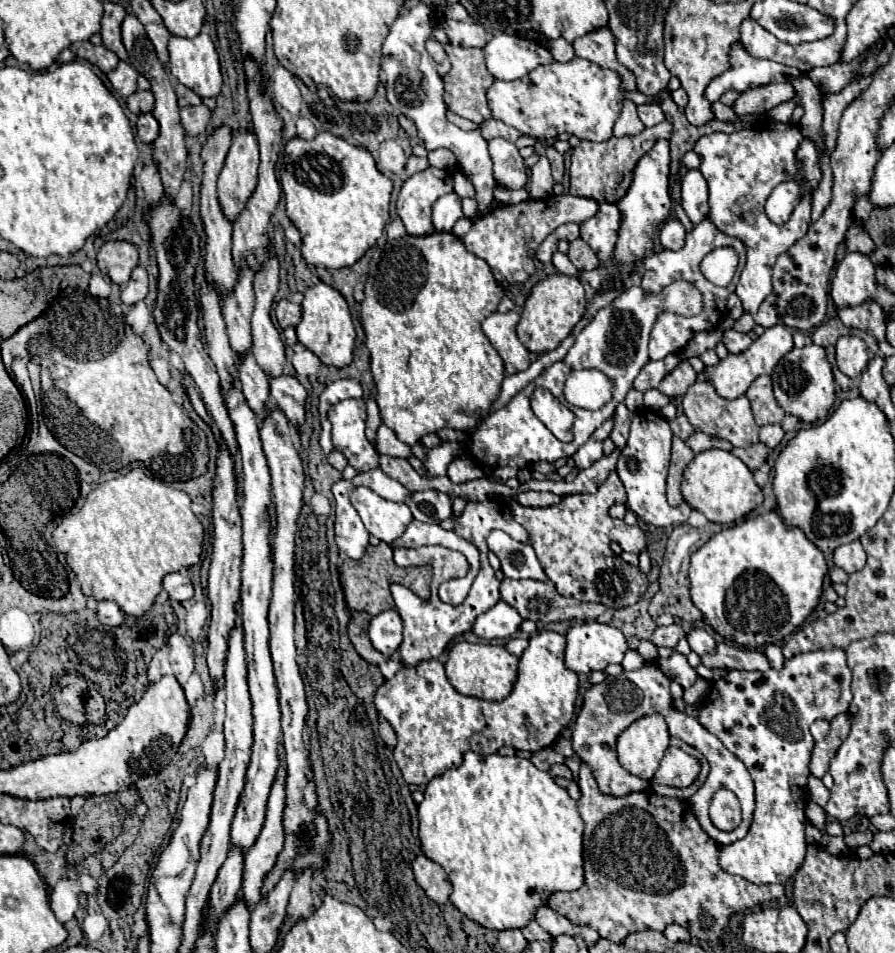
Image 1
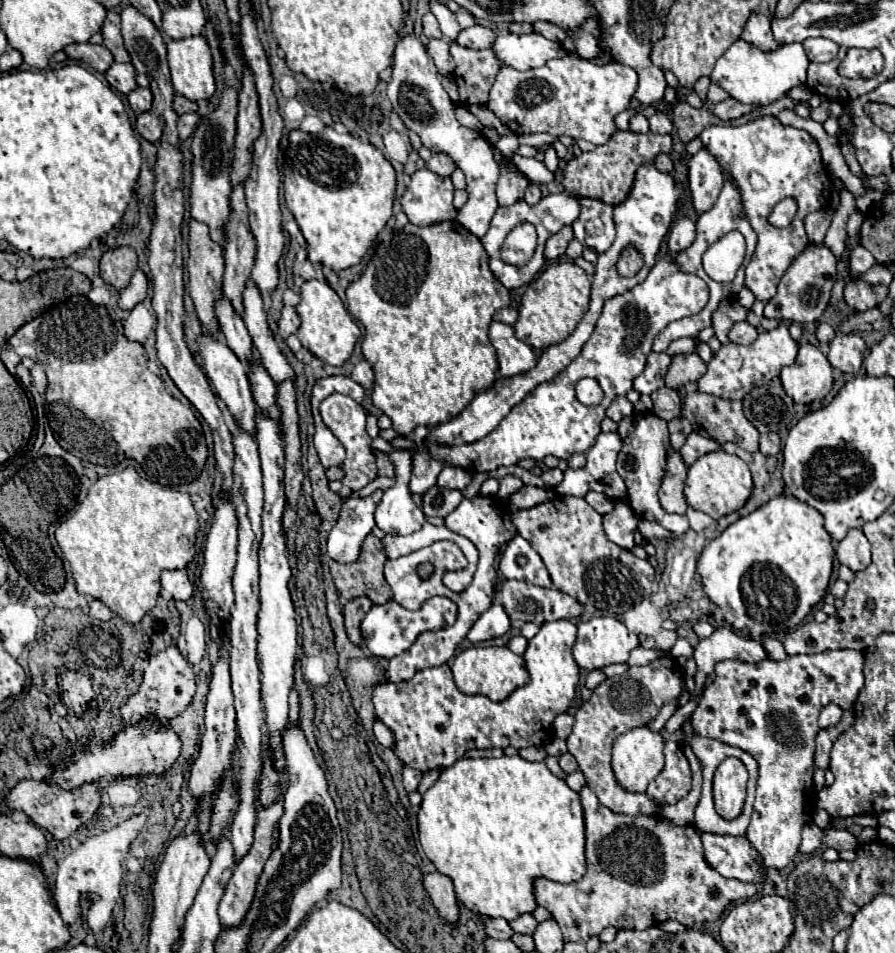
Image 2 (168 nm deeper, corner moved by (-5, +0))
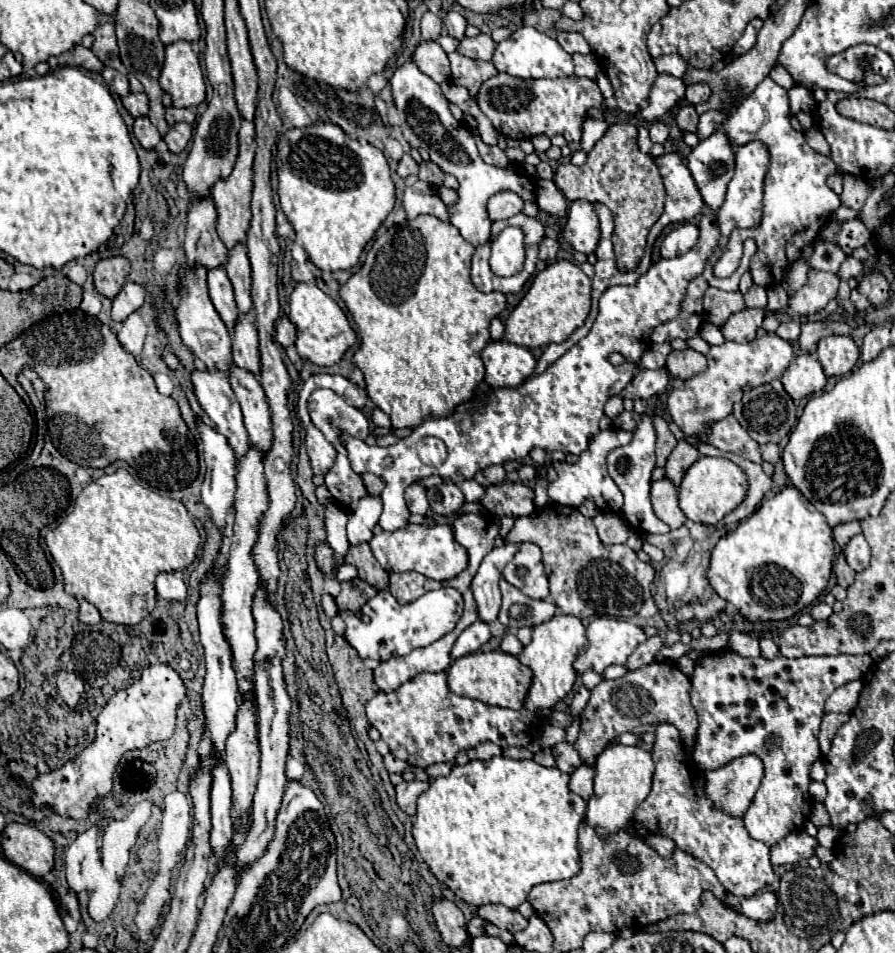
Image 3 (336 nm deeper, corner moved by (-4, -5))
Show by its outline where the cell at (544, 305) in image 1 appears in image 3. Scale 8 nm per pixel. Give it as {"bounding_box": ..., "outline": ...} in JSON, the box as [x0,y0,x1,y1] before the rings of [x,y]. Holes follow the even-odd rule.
{"bounding_box":[505,261,591,347],"outline":[[[555,261],[547,265],[543,271],[539,271],[527,291],[527,295],[521,299],[521,303],[513,309],[505,323],[505,339],[509,343],[521,345],[521,347],[545,347],[549,343],[563,343],[575,329],[579,329],[587,315],[589,315],[589,305],[591,305],[591,279],[571,261]]]}

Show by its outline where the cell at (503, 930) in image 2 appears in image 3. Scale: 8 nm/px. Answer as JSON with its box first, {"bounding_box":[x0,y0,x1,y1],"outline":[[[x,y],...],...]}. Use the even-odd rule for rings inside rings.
{"bounding_box":[467,915,487,937],"outline":[[[475,915],[475,917],[467,923],[467,929],[469,929],[469,933],[471,933],[473,937],[483,935],[483,933],[485,933],[485,927],[487,927],[487,921],[485,921],[485,919],[481,919],[479,915]]]}

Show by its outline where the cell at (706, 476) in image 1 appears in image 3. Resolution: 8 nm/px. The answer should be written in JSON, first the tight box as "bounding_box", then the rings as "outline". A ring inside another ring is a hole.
{"bounding_box":[679,457,747,525],"outline":[[[701,457],[685,473],[679,485],[679,507],[691,521],[715,525],[729,515],[747,495],[747,477],[733,461],[723,457]]]}

